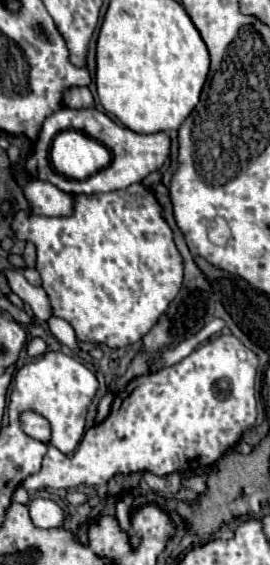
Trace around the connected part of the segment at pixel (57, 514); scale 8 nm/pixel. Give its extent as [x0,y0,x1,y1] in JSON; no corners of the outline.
[29,497,65,529]

